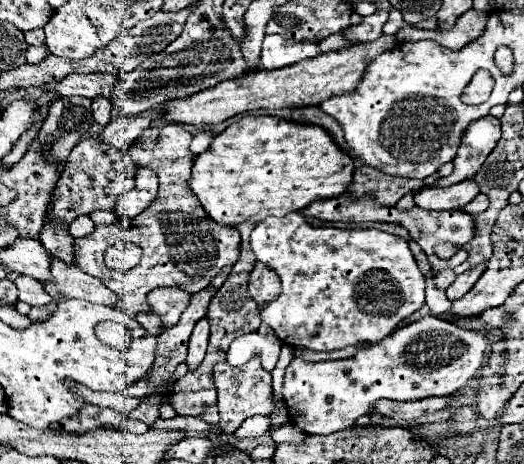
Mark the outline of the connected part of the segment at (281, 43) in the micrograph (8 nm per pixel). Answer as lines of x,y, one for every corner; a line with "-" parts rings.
265,35
260,54
260,65
263,69
281,68
307,57
317,57
319,49
313,41
293,41
281,35

